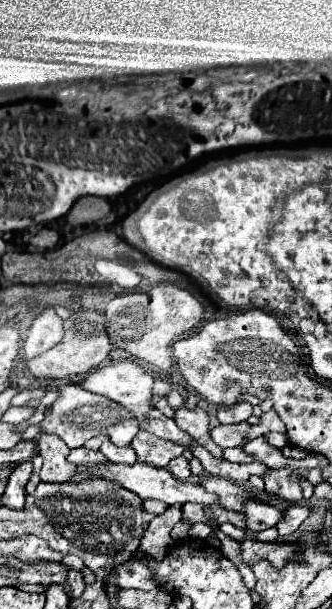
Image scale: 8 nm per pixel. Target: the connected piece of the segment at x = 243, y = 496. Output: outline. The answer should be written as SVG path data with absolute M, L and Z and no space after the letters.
M220 477L204 479L202 481L202 487L208 493L214 493L218 497L218 501L222 503L224 509L238 511L238 513L242 513L242 501L246 501L246 499L252 497L248 491L244 491L244 487L234 485L230 481L226 481L226 479L220 479Z

